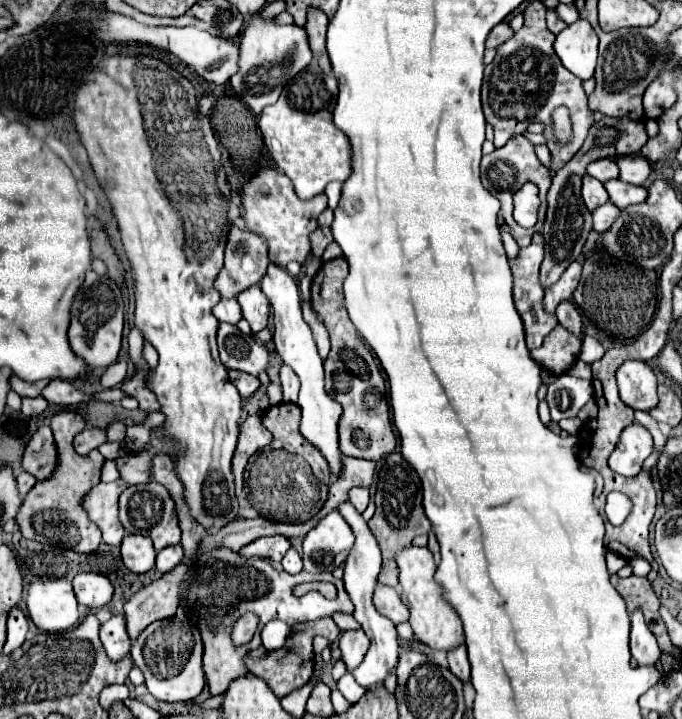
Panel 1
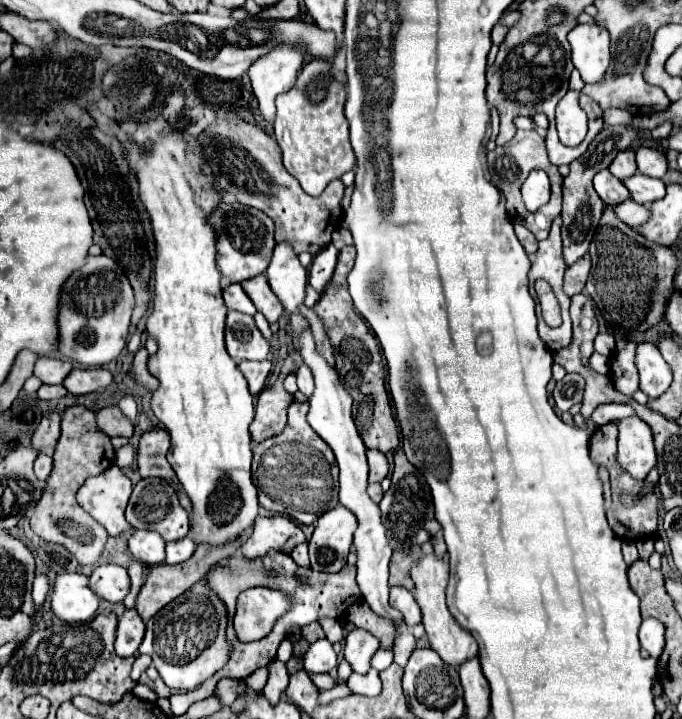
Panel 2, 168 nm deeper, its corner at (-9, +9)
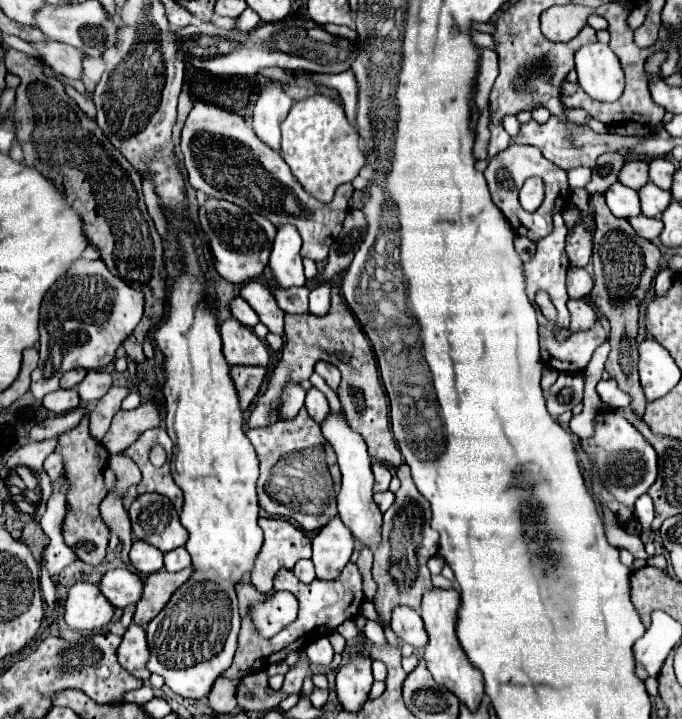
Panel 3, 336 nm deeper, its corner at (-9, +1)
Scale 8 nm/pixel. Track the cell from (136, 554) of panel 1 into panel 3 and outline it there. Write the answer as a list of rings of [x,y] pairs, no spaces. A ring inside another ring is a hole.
[[[136,540],[132,544],[130,562],[142,574],[152,574],[152,572],[158,572],[158,570],[164,568],[164,564],[162,564],[162,552],[156,550],[154,546],[150,546],[148,542],[142,542],[142,540]]]

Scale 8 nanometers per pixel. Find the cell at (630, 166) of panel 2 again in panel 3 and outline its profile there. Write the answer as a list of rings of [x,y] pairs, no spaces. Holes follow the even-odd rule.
[[[628,160],[622,166],[622,170],[618,174],[618,180],[624,186],[632,188],[632,190],[640,190],[648,182],[648,162],[644,162],[644,160]]]

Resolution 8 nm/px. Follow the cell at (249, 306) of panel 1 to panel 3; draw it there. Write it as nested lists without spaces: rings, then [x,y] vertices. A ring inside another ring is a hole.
[[[252,280],[240,290],[240,296],[254,308],[254,312],[260,316],[260,322],[272,334],[284,336],[284,312],[278,308],[268,286],[264,286],[260,280]]]

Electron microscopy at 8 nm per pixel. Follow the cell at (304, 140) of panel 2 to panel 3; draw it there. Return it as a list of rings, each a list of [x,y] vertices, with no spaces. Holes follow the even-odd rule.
[[[314,94],[292,104],[282,122],[282,158],[300,186],[318,202],[330,202],[340,184],[352,182],[366,164],[358,148],[358,132],[344,116],[342,104],[324,94]]]

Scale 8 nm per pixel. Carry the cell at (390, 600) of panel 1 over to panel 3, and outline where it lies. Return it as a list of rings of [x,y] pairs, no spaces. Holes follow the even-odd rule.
[[[396,606],[392,610],[390,626],[396,636],[400,636],[406,644],[412,644],[414,648],[424,648],[428,642],[422,618],[420,618],[418,610],[414,610],[414,608]]]

